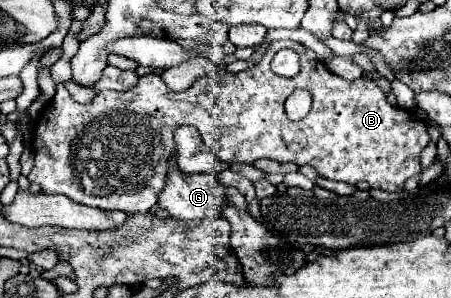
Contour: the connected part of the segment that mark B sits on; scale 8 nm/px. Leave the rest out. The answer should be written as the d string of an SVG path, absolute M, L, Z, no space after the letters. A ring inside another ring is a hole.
M276 40L252 70L238 74L219 71L210 76L202 76L184 92L170 92L160 76L148 74L142 76L138 84L126 92L104 90L98 92L90 104L78 104L72 100L66 86L56 82L56 96L44 108L32 130L32 148L36 158L28 180L36 182L44 194L64 194L84 206L144 214L156 204L158 194L166 184L170 160L178 152L174 130L182 124L194 126L202 134L206 146L224 164L254 164L258 158L270 158L282 164L294 162L298 166L310 164L322 178L348 184L364 180L370 184L370 188L388 192L400 192L404 188L404 182L420 172L420 152L430 142L426 124L412 112L390 106L384 92L374 84L374 80L362 76L354 82L348 82L332 74L320 60L310 60L302 44L292 40ZM282 48L292 48L300 56L300 72L294 78L282 78L271 69L274 54ZM230 78L236 80L236 86L226 86L226 80ZM296 88L308 88L314 98L310 114L300 122L288 120L284 112L284 100Z

